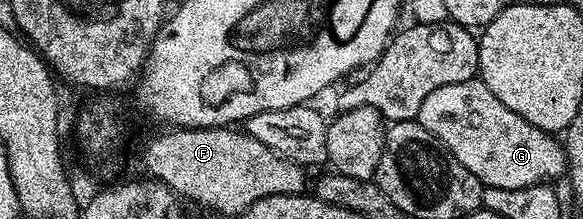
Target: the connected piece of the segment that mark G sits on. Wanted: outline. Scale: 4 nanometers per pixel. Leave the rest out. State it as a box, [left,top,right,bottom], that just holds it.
[415,79,567,191]

